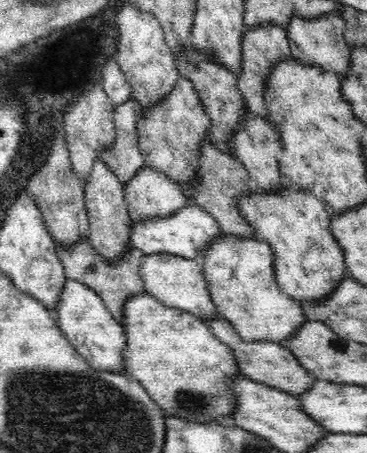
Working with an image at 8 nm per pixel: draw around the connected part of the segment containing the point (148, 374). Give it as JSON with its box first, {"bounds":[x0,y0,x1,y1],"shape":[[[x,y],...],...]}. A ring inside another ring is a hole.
{"bounds":[121,291,238,423],"shape":[[[143,291],[131,295],[123,307],[121,322],[126,332],[127,346],[124,356],[124,374],[145,388],[153,402],[156,402],[167,415],[179,416],[187,421],[202,423],[232,423],[230,414],[236,405],[232,392],[232,380],[238,375],[234,352],[211,332],[208,324],[197,315],[169,308],[152,294]]]}

